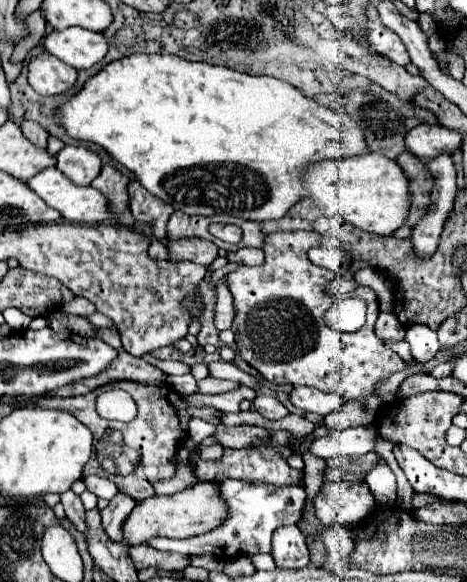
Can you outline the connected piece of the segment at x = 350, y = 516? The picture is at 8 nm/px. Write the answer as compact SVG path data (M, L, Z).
M353 482L323 484L313 504L315 516L323 526L331 526L335 522L359 524L375 508L375 500L369 492L369 486Z

